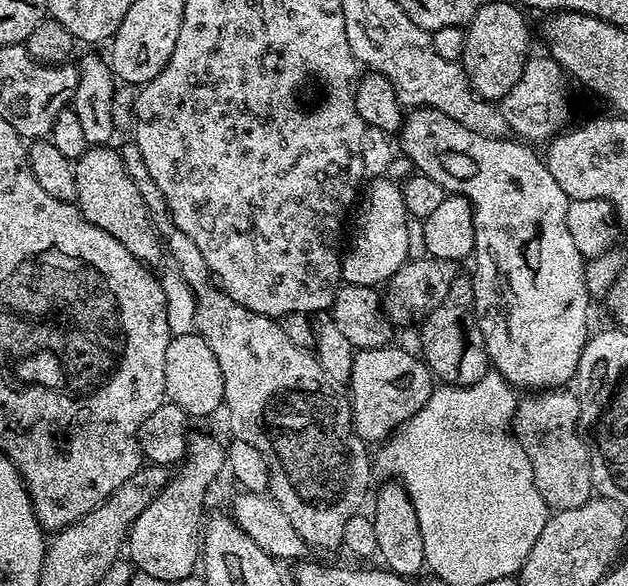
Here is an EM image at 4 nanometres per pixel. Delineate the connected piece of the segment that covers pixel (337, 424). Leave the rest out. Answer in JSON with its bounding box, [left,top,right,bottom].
[118,138,372,549]

